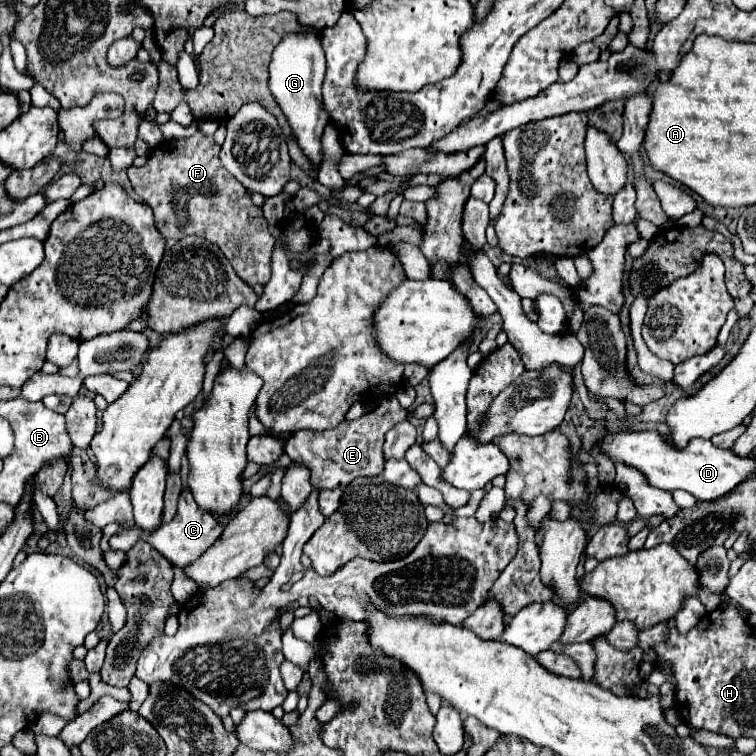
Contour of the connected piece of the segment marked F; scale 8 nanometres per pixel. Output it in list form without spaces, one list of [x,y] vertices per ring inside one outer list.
[[[195,132],[189,138],[175,138],[159,144],[147,156],[145,166],[129,168],[129,182],[139,200],[147,202],[155,214],[155,226],[167,240],[179,240],[183,236],[201,236],[217,244],[225,258],[231,262],[235,272],[249,286],[267,284],[271,278],[271,254],[275,248],[275,238],[267,230],[267,220],[263,218],[261,208],[251,202],[251,196],[219,162],[219,144],[213,136]]]

